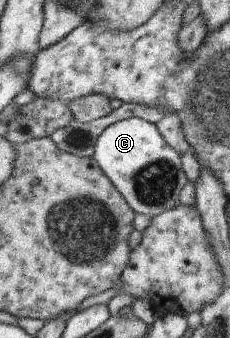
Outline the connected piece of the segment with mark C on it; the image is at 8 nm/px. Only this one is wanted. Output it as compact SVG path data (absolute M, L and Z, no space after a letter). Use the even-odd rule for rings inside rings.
M129 118L111 124L98 137L93 157L135 213L142 213L153 219L162 211L167 211L169 208L174 208L180 204L179 195L181 195L181 189L188 179L181 167L180 155L167 144L154 123L140 118Z

